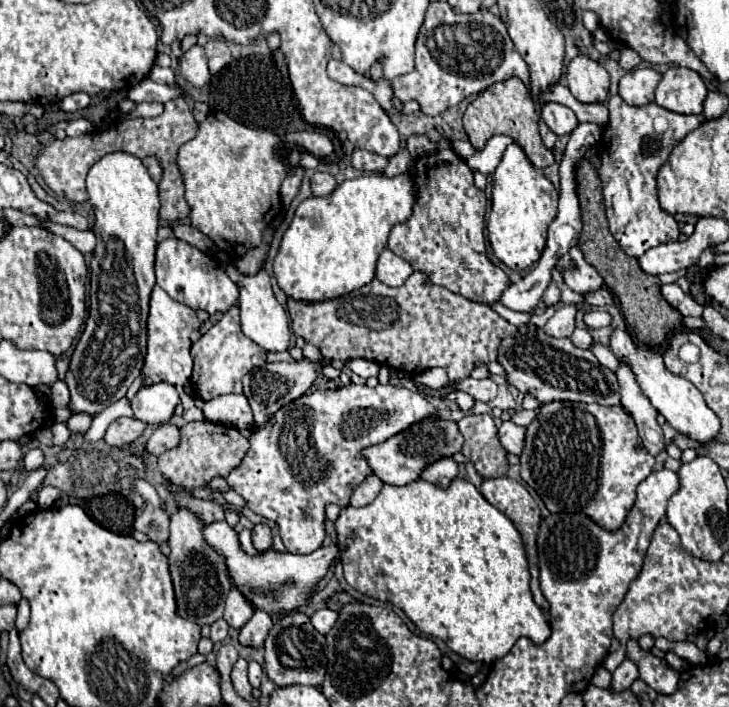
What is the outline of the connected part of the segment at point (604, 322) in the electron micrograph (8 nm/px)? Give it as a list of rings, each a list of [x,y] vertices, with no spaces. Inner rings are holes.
[[[592,311],[592,313],[586,313],[584,317],[586,325],[592,327],[592,329],[598,329],[598,327],[608,327],[612,323],[612,315],[608,311]]]

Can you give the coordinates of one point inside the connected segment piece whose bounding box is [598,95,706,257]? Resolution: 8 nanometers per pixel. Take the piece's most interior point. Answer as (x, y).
(633, 152)

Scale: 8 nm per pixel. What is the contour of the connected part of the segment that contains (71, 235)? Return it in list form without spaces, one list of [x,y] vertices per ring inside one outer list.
[[[42,219],[42,229],[50,231],[50,233],[54,233],[54,235],[64,237],[64,239],[70,241],[80,253],[92,253],[92,251],[94,251],[96,239],[94,239],[94,233],[92,233],[92,231],[78,231],[78,229],[74,229],[74,227],[58,225],[58,223],[46,221],[46,219]]]

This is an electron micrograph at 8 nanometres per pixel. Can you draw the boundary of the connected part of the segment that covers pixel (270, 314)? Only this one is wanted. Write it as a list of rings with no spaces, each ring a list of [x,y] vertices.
[[[234,265],[226,267],[228,277],[238,285],[240,289],[240,319],[242,319],[242,333],[258,343],[264,351],[268,353],[280,353],[290,347],[290,325],[284,307],[276,301],[272,287],[270,287],[270,277],[264,269],[260,269],[256,275],[242,275]]]

